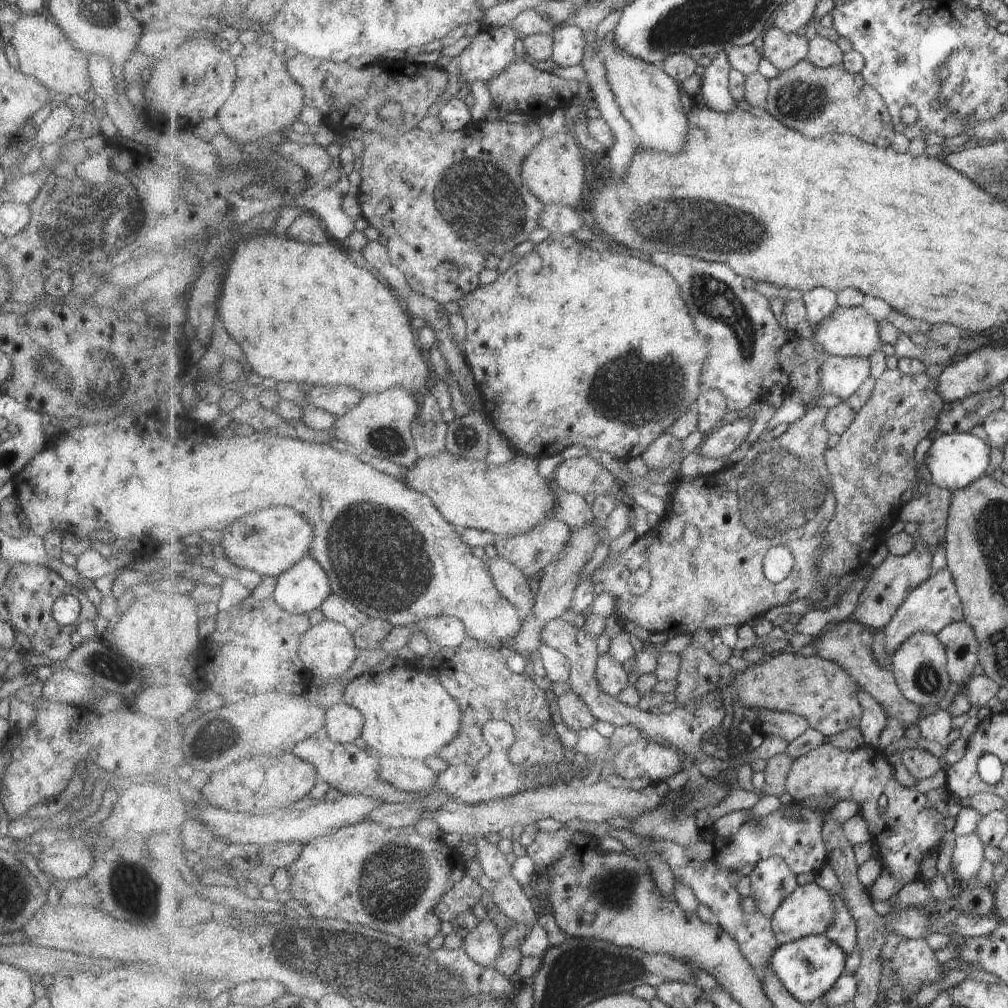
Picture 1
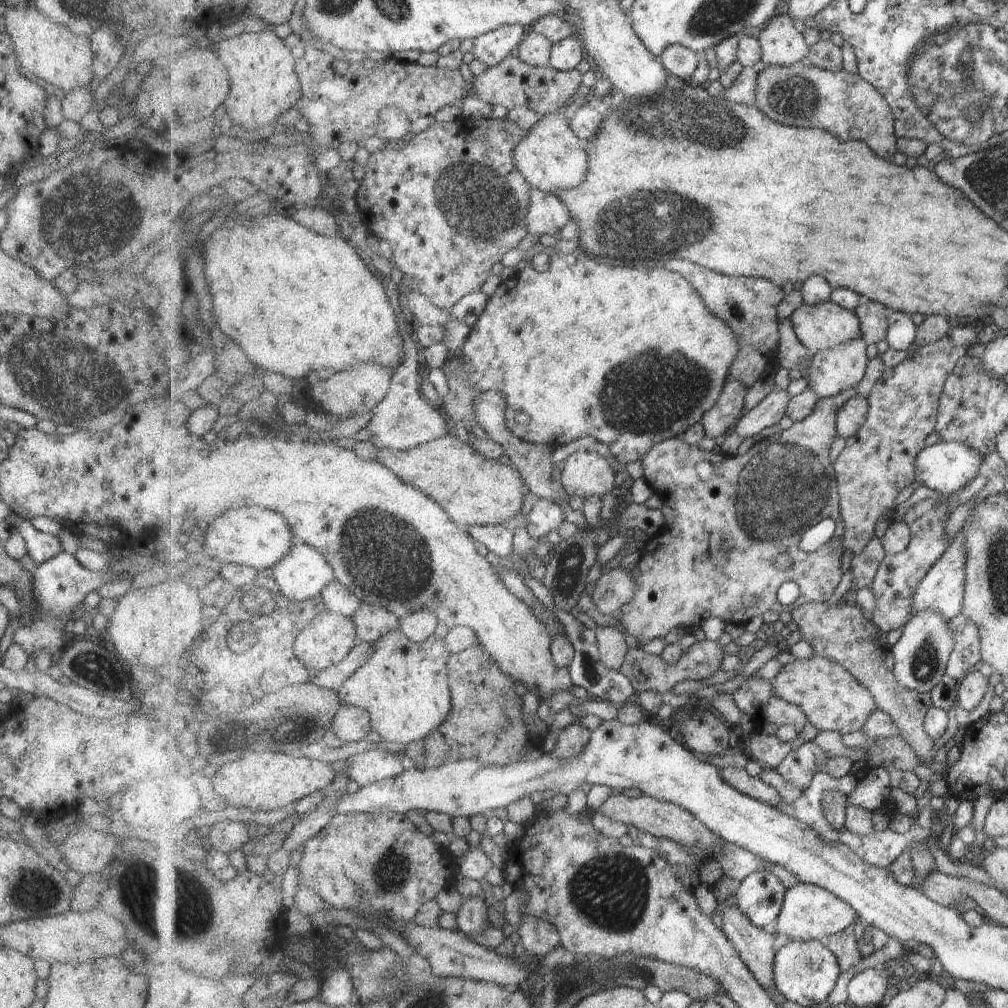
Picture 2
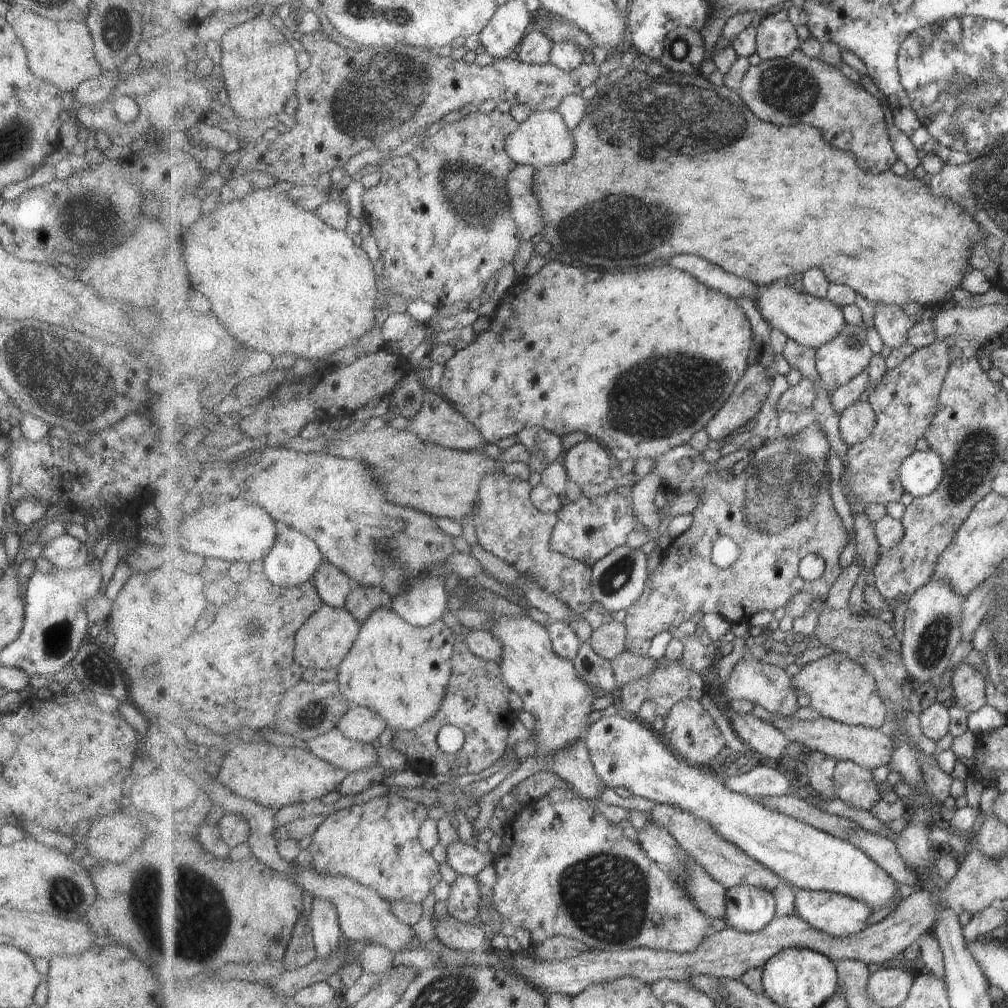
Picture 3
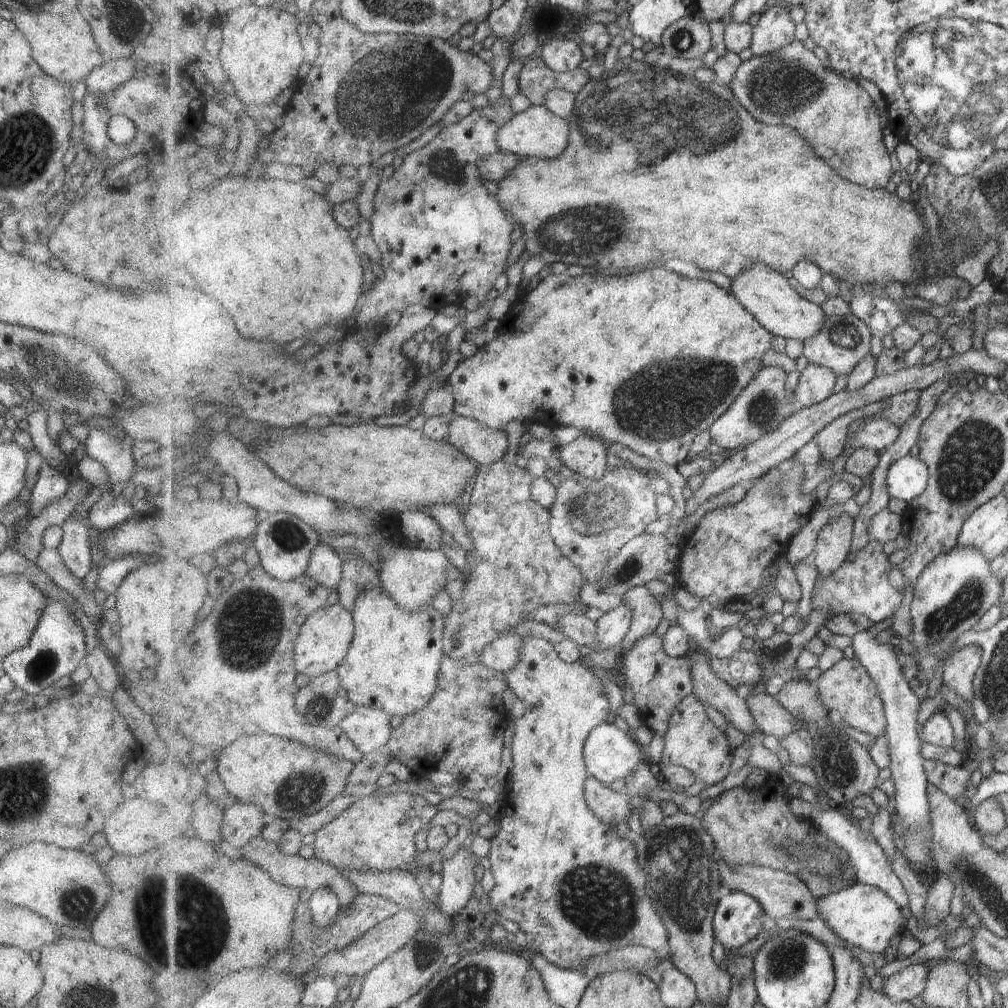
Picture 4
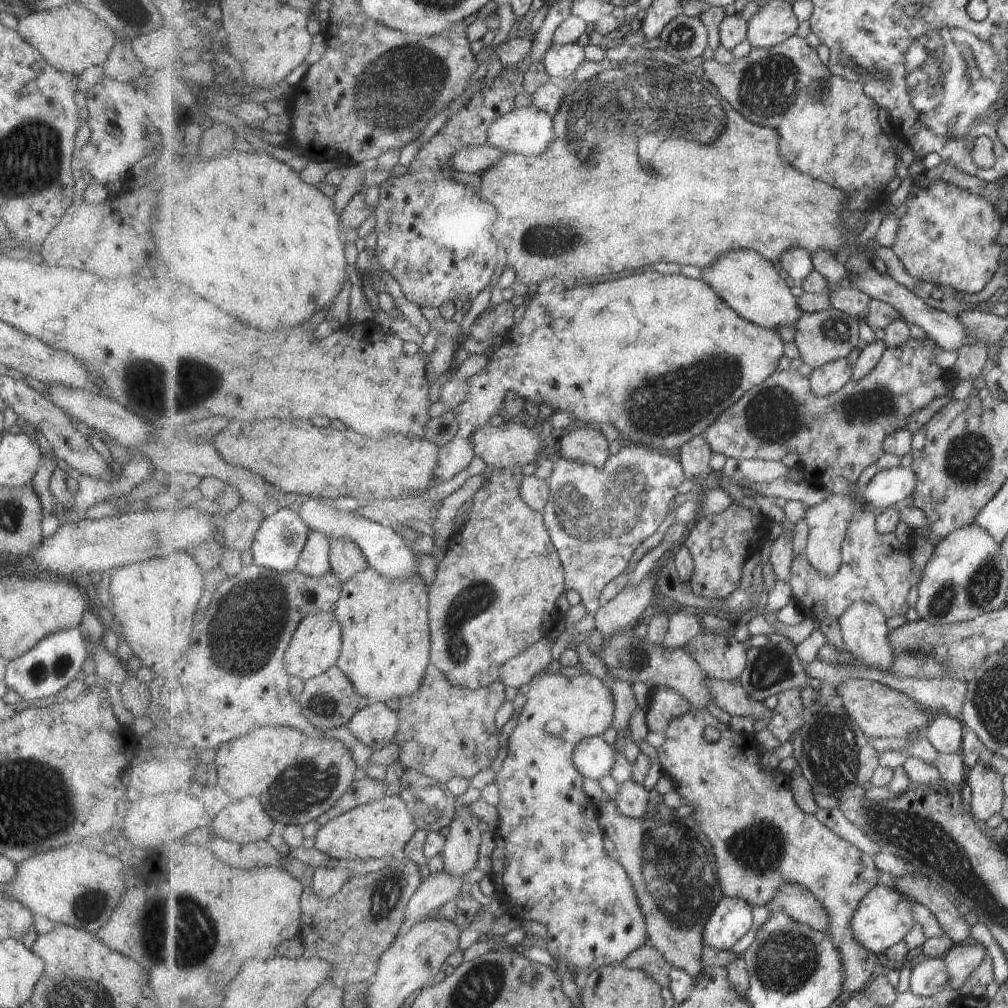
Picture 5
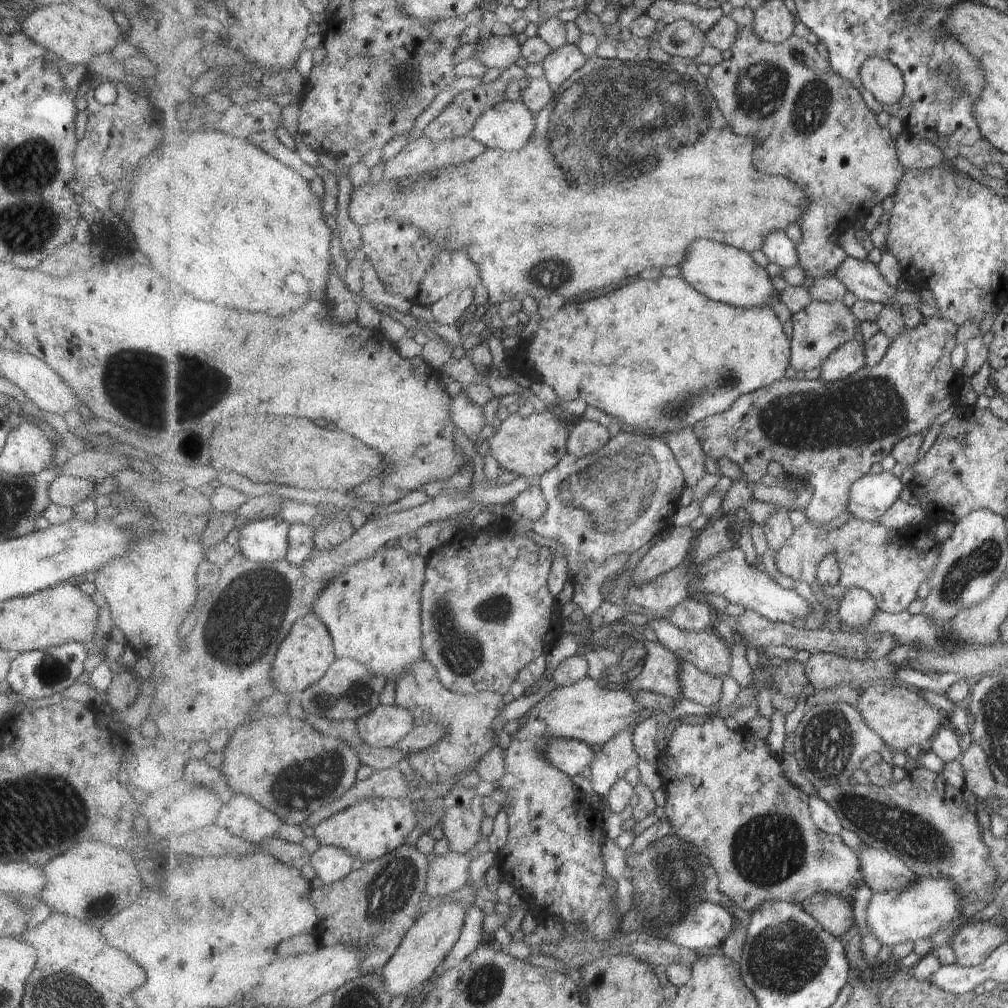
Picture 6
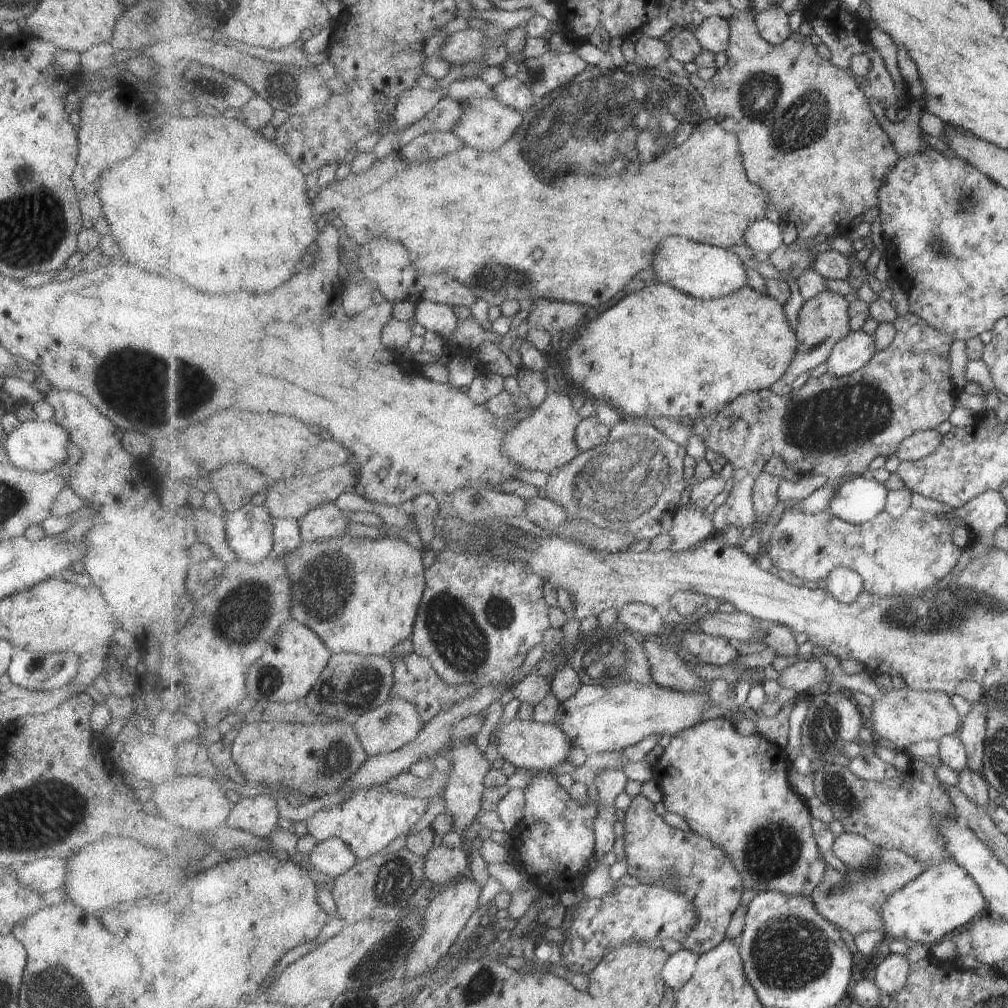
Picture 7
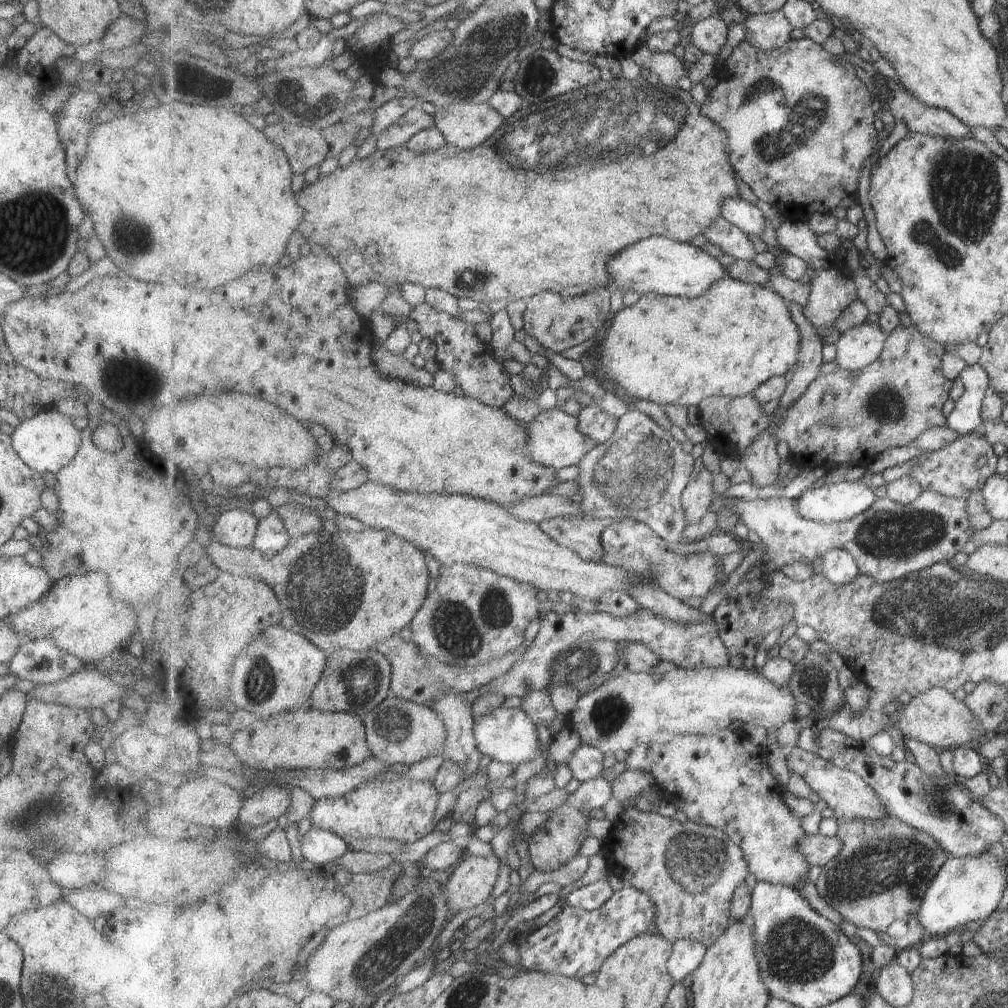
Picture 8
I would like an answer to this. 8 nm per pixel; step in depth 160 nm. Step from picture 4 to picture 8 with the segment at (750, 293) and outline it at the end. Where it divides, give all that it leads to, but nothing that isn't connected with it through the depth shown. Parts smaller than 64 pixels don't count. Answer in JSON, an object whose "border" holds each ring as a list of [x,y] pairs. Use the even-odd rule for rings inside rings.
{"border":[[[651,237],[621,250],[607,262],[610,276],[608,288],[622,290],[622,295],[629,290],[639,296],[655,293],[672,297],[697,297],[711,284],[728,276],[728,270],[715,257],[709,256],[705,250],[689,243],[682,243],[665,237]]]}

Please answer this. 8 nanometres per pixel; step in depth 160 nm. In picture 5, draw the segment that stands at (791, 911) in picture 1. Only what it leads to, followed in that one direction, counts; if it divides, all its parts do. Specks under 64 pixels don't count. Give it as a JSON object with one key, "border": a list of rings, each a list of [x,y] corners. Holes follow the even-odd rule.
{"border":[[[881,884],[873,888],[861,901],[852,920],[856,939],[875,954],[883,953],[893,945],[903,943],[916,924],[912,902],[897,889]]]}

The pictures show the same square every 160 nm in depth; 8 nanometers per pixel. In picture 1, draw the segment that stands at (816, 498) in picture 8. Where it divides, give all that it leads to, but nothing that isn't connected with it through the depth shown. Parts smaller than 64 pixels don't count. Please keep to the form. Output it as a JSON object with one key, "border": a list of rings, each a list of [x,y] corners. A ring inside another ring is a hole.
{"border":[[[945,433],[932,441],[925,453],[924,462],[933,484],[955,492],[985,476],[985,469],[989,464],[989,449],[985,445],[986,443],[971,433]]]}

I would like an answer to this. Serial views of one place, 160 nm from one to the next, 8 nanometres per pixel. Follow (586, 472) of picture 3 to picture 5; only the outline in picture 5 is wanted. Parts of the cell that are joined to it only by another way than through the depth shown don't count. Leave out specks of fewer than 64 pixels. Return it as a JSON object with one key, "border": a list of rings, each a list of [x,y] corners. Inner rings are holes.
{"border":[[[595,426],[579,427],[560,440],[560,454],[572,461],[602,469],[608,462],[609,442]]]}

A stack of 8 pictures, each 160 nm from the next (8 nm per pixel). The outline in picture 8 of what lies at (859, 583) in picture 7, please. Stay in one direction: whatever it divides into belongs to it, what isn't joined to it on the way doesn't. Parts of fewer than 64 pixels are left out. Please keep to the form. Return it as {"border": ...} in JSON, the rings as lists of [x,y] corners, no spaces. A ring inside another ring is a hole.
{"border":[[[834,548],[824,554],[819,563],[819,570],[835,585],[844,585],[861,574],[857,561],[842,548]]]}

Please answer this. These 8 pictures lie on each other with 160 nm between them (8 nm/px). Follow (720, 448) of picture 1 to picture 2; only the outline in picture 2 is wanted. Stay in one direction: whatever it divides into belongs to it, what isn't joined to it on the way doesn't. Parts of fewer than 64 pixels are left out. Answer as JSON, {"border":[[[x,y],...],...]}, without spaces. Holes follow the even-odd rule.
{"border":[[[773,390],[755,408],[747,411],[737,422],[735,431],[745,438],[761,434],[765,428],[779,424],[789,408],[791,394],[785,390]]]}

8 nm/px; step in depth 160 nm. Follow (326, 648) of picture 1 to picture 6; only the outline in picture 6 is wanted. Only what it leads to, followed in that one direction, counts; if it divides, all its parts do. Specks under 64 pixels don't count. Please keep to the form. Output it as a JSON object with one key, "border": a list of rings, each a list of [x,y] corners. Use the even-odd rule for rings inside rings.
{"border":[[[311,612],[295,623],[291,634],[281,644],[281,652],[277,652],[277,660],[273,662],[271,674],[273,686],[283,694],[305,692],[305,689],[324,678],[336,659],[336,648],[331,633],[321,619]]]}

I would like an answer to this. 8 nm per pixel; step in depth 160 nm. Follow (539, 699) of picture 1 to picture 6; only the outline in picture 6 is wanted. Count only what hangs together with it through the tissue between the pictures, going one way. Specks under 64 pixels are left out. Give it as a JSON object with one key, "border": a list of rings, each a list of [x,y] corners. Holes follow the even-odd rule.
{"border":[[[425,658],[412,664],[395,682],[395,704],[408,708],[415,726],[445,723],[448,736],[431,748],[411,753],[406,759],[420,778],[429,783],[445,782],[461,770],[477,770],[483,756],[497,747],[497,734],[491,729],[493,720],[505,708],[499,693],[483,691],[477,694],[451,692],[441,681],[438,670]]]}

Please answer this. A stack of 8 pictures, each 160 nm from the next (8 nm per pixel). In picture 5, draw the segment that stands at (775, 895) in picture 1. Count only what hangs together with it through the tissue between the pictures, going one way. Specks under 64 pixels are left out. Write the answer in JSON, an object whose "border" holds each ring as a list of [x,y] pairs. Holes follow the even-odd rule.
{"border":[[[724,896],[704,928],[704,944],[717,950],[729,950],[751,929],[753,907],[744,900]]]}

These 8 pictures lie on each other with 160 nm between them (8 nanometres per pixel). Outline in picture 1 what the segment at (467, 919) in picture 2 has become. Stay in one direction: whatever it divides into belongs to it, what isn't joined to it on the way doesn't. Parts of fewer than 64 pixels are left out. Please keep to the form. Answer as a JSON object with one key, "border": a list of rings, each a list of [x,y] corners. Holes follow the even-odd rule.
{"border":[[[489,916],[478,921],[463,938],[462,948],[477,964],[494,969],[499,956],[503,954],[502,936]]]}

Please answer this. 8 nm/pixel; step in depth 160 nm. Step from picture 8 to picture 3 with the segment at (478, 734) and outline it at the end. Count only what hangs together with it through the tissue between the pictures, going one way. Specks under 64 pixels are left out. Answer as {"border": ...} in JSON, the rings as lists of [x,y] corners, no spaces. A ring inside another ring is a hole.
{"border":[[[622,712],[595,721],[583,740],[589,746],[596,773],[608,788],[627,788],[633,795],[673,805],[709,823],[751,858],[762,862],[794,888],[836,892],[864,900],[873,910],[891,904],[895,879],[849,841],[781,811],[753,802],[723,786],[723,775],[681,759],[657,733],[636,716]]]}

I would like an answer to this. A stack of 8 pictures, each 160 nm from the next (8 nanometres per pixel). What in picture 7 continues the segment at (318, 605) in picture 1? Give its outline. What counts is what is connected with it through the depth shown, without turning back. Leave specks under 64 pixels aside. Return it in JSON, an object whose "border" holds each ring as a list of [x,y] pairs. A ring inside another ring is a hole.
{"border":[[[249,503],[224,519],[228,544],[238,554],[239,560],[257,564],[273,556],[274,518],[267,507]]]}

